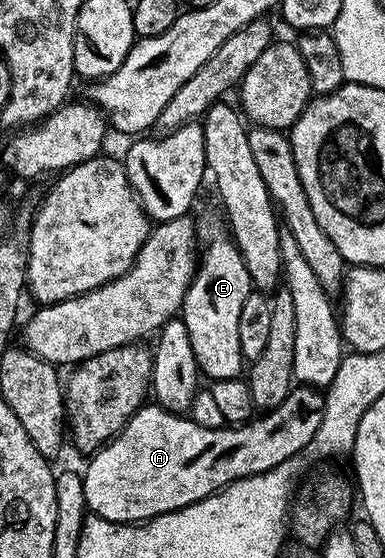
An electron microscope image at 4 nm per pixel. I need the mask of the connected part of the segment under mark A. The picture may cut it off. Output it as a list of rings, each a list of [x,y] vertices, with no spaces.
[[[297,385],[282,400],[278,408],[267,411],[257,424],[240,424],[235,428],[204,428],[184,414],[173,414],[155,404],[145,404],[130,416],[130,420],[118,433],[109,438],[95,454],[87,459],[88,467],[82,470],[84,495],[88,510],[95,517],[111,522],[146,522],[160,514],[186,508],[211,494],[217,494],[223,486],[242,480],[246,476],[264,474],[278,464],[299,454],[314,440],[324,415],[324,394],[319,389]]]

